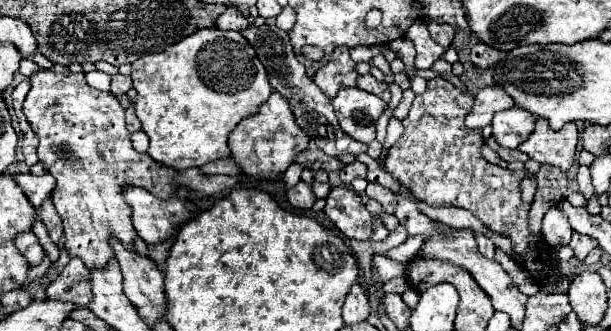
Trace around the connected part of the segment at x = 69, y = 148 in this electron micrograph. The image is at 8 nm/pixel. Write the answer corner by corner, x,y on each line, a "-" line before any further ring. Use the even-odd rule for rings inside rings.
54,66
52,70
40,70
30,76
32,88
24,100
24,114
40,138
38,158
48,168
48,172
56,178
56,188
52,192
52,202
62,216
64,224
64,238
66,238
66,252
70,258
80,258
88,268
102,268
112,256
112,248
108,244
110,236
116,236
124,246
132,248
134,232
130,220
130,206
122,198
124,186
142,186
150,190
158,198
168,198
172,194
172,184
186,184
192,190
200,190
204,194
218,194
226,188
234,188
240,184
240,178
230,176
204,176
200,168
188,168
184,172
176,172
172,168
156,164
148,154
138,154
132,148
130,132
124,126
124,108
120,106
118,98
112,92
102,92
90,88
86,84
84,72
72,74
68,66

